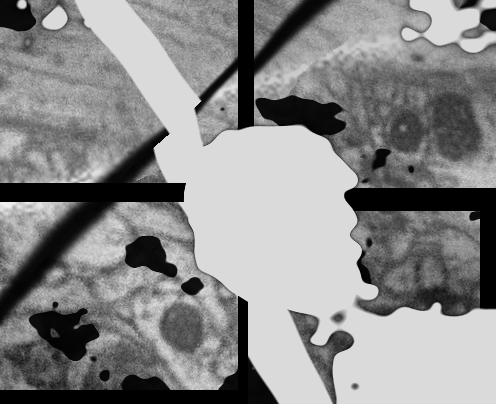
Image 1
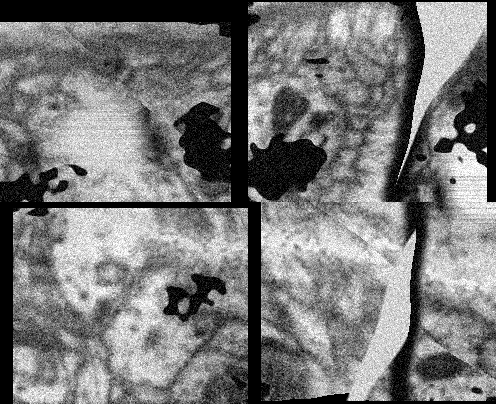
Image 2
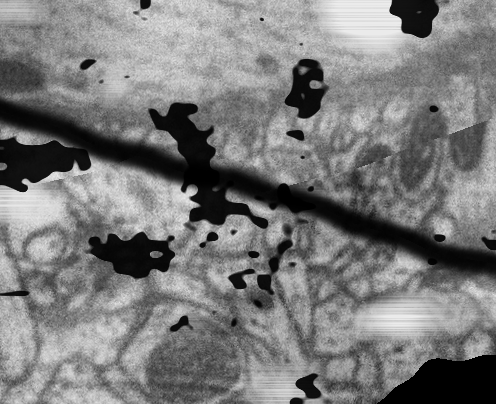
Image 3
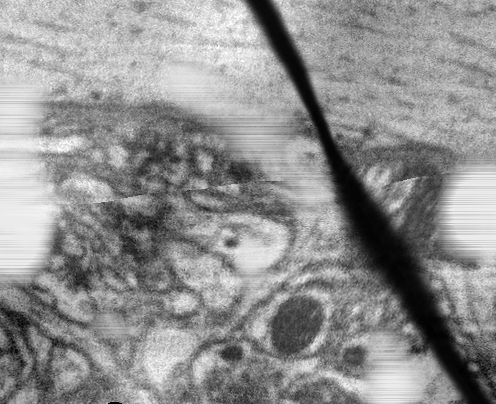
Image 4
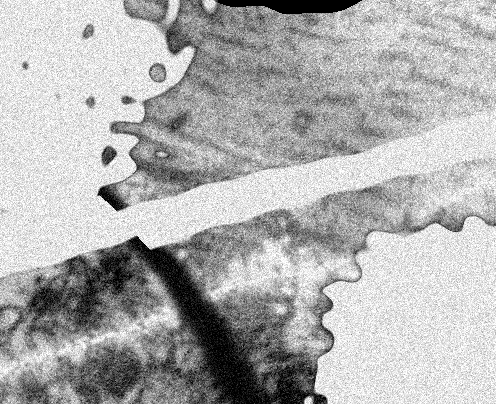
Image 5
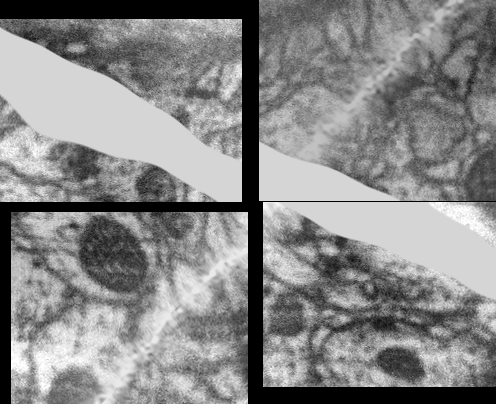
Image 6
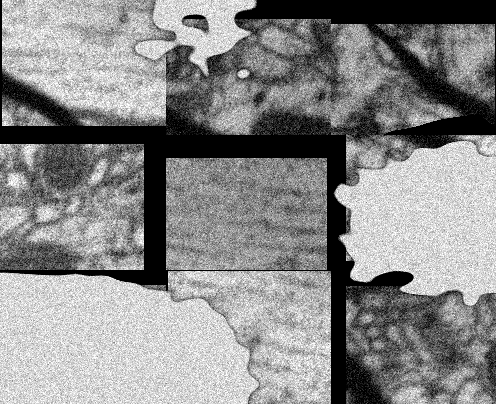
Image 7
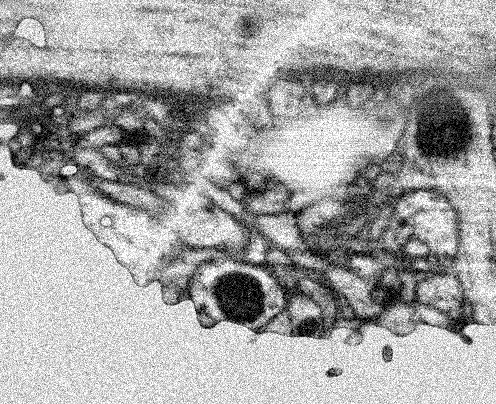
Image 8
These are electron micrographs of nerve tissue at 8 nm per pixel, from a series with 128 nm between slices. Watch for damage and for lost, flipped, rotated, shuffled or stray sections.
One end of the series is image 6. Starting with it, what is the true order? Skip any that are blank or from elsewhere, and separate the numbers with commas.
6, 2, 3, 1, 8, 4, 5, 7

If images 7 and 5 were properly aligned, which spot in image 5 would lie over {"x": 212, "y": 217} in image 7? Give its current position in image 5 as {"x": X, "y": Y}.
{"x": 219, "y": 111}

